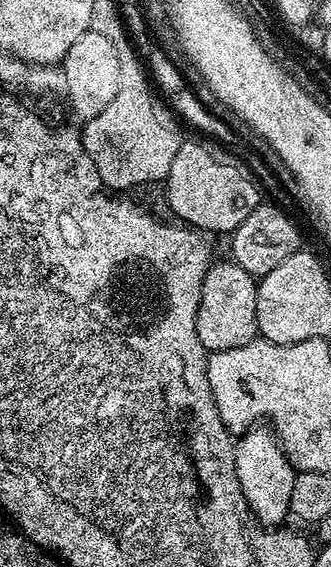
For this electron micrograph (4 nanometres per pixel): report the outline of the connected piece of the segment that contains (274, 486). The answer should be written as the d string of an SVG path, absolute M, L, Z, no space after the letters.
M252 427L235 441L235 470L241 491L260 525L282 526L291 513L293 479L297 470L283 454L283 446L270 428Z

